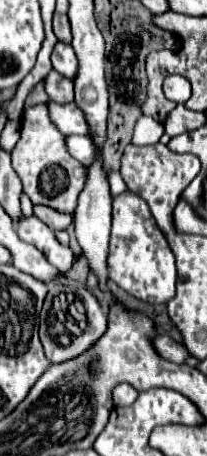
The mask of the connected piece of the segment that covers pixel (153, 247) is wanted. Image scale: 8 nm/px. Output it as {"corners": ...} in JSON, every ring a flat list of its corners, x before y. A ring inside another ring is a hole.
{"corners":[[125,191,113,197,113,229,109,241,109,257,107,257,109,279,125,289,129,295,147,301,147,303,167,303,175,293,175,257,163,235,163,231,153,221,147,203]]}

